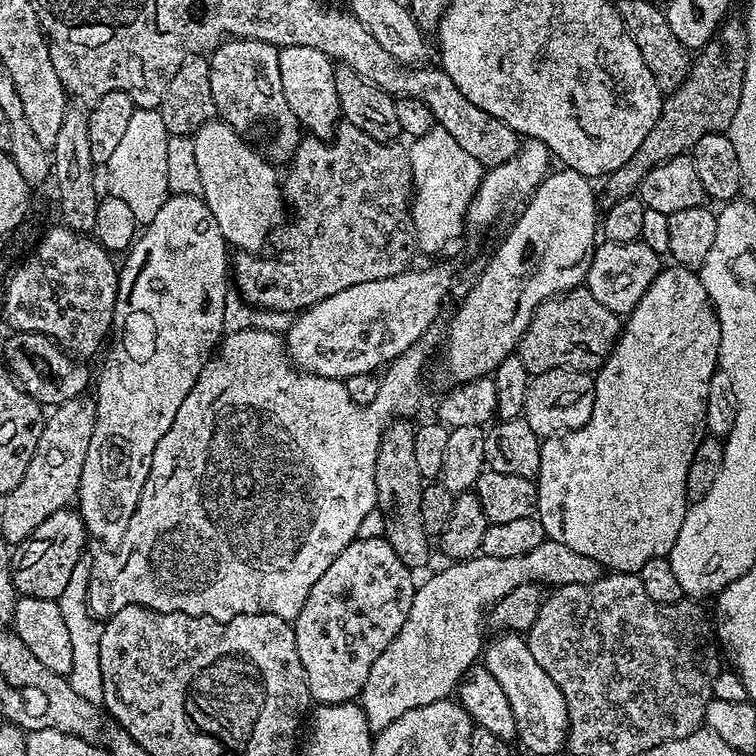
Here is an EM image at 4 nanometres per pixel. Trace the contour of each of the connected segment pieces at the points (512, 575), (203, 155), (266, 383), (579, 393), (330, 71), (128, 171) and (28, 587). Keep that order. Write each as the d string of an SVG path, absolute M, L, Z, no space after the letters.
M547 538L522 556L494 558L481 554L471 560L452 562L447 566L449 568L434 573L425 584L421 583L417 587L410 614L406 614L406 622L402 622L402 630L398 630L394 642L390 642L390 646L386 646L386 650L382 650L378 658L374 658L374 666L370 666L370 678L366 678L358 703L363 708L366 722L373 733L386 730L390 722L398 722L402 714L418 706L430 706L430 702L449 699L457 691L465 672L481 659L486 644L486 613L493 602L523 584L539 582L544 586L574 586L589 584L602 576L601 566L594 562L594 558L586 558L586 554L578 554L578 550L570 550L570 546L562 546L562 542Z
M223 122L201 124L194 132L194 154L202 174L202 197L225 241L240 252L259 253L268 240L282 204L282 184L276 172L244 141L245 137Z
M247 328L246 330L238 330L237 332L227 333L221 339L218 347L215 349L214 355L205 364L204 369L198 374L198 378L194 382L194 386L190 390L190 394L186 394L186 398L182 402L182 406L178 406L178 414L174 418L174 422L170 426L170 430L166 430L166 434L156 444L156 449L152 455L152 465L150 466L150 474L146 478L146 486L140 495L138 506L134 510L134 514L130 518L130 526L126 526L126 534L122 538L120 544L115 545L113 556L108 556L104 561L93 567L92 579L96 585L94 588L94 600L100 603L100 608L104 614L111 614L122 610L131 604L140 604L144 608L153 608L159 612L181 612L182 614L190 614L191 616L209 616L211 620L232 620L235 616L242 614L262 614L269 612L278 618L292 622L295 621L296 615L302 610L302 606L306 602L306 598L310 594L310 590L314 590L314 582L318 582L318 578L322 578L322 574L326 574L326 566L330 566L330 562L334 562L334 558L338 558L338 554L342 554L342 550L346 550L346 546L350 546L350 542L357 539L361 535L360 527L364 524L364 519L368 515L373 515L376 506L376 487L374 486L374 466L378 462L378 448L382 442L382 434L388 429L395 416L400 418L415 417L415 412L420 408L420 399L424 396L424 367L428 364L428 348L427 343L417 342L410 346L410 350L406 350L397 360L387 365L386 371L383 373L384 381L380 384L380 389L371 397L372 404L369 402L357 402L353 400L348 392L348 386L345 381L335 380L334 378L326 378L319 376L313 372L306 372L296 367L292 362L292 357L288 355L286 340L279 332L267 332L266 330L258 330L257 328Z
M570 368L548 370L529 379L522 418L530 430L534 430L534 434L541 438L555 438L565 432L576 432L586 426L586 422L590 422L595 397L596 381L589 373L576 372Z
M290 46L280 48L280 73L282 74L282 94L286 94L286 102L301 125L311 135L320 140L331 140L332 133L341 123L338 89L334 86L336 64L322 50L314 50L314 46Z
M137 108L130 118L130 127L126 129L126 135L122 142L118 142L114 154L110 154L108 159L106 171L108 180L112 183L111 195L122 198L122 202L130 206L137 225L147 226L169 198L166 172L168 138L168 131L157 109Z
M66 507L50 514L50 518L46 518L46 522L42 522L42 526L38 526L38 530L34 530L34 534L19 545L17 552L20 553L17 556L15 553L11 561L12 584L16 587L17 593L30 598L59 601L62 590L66 590L66 582L70 582L70 574L74 574L74 566L78 566L78 562L85 555L84 543L89 543L89 540L88 529L84 527L84 519L79 511Z

